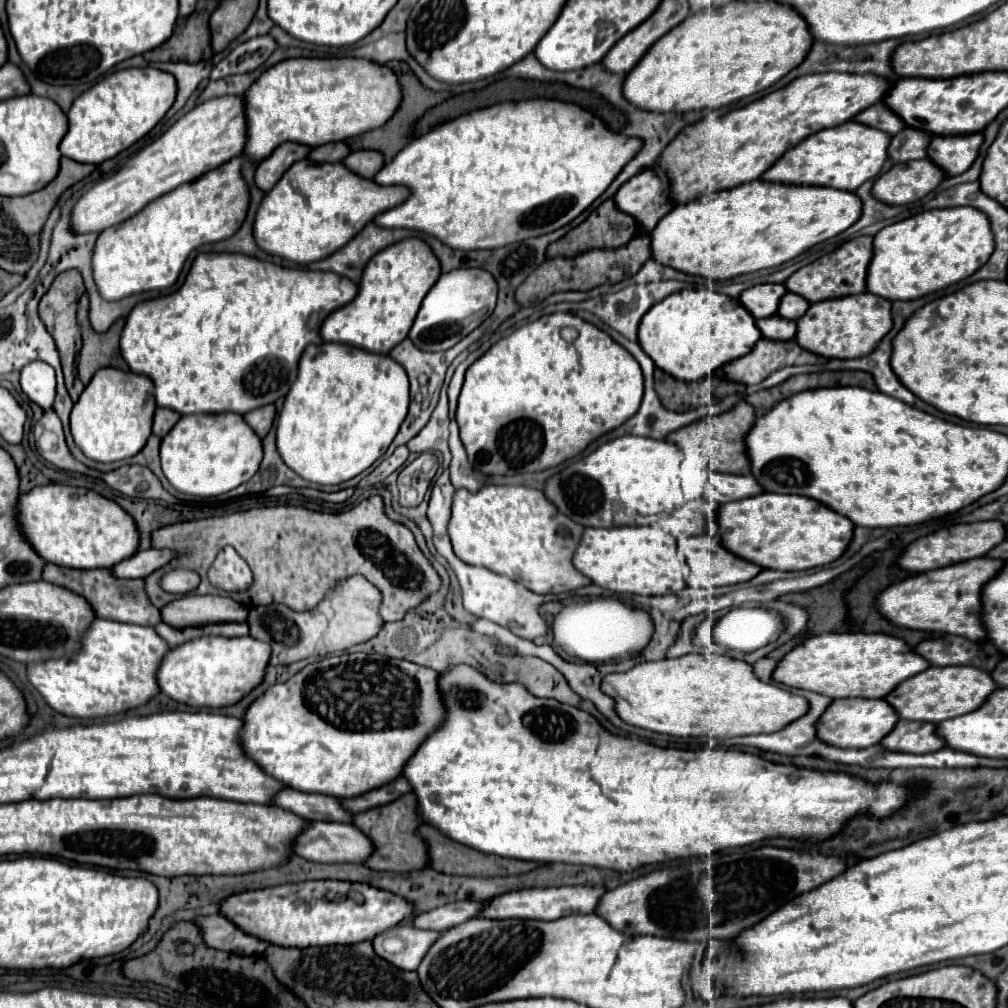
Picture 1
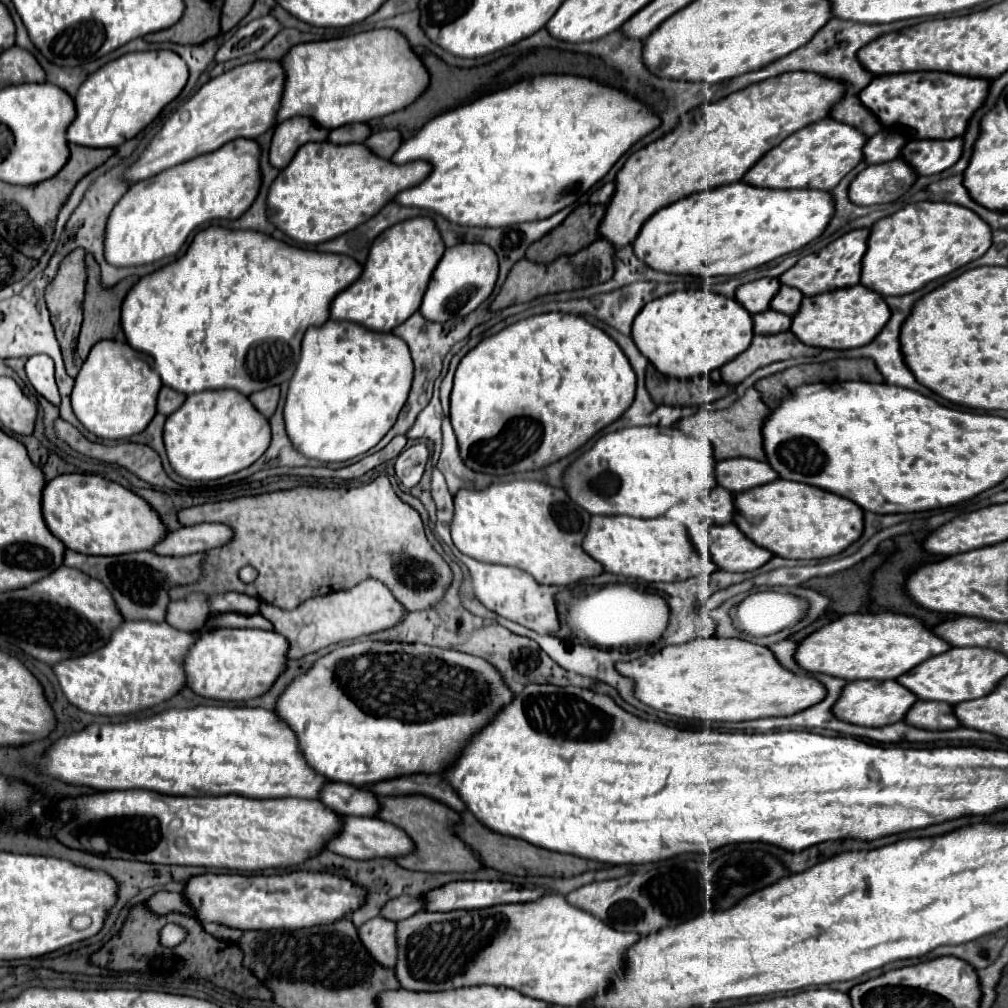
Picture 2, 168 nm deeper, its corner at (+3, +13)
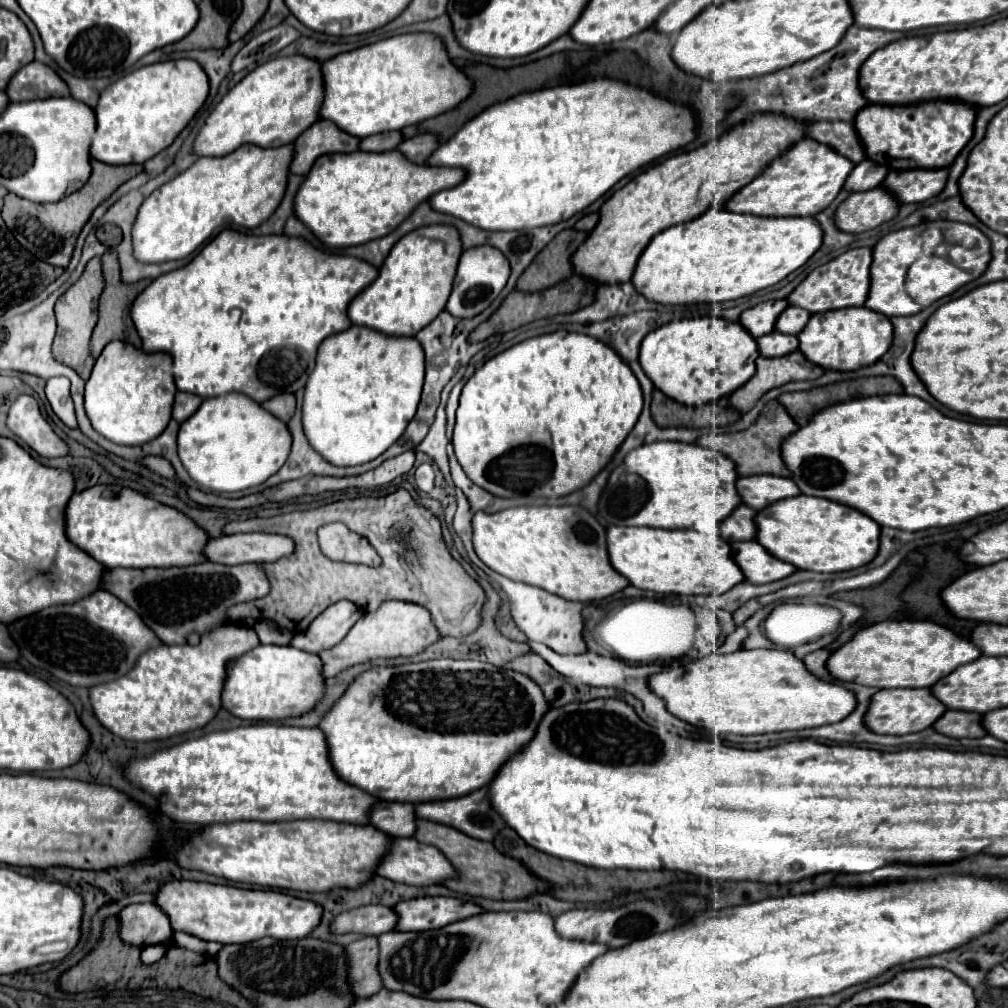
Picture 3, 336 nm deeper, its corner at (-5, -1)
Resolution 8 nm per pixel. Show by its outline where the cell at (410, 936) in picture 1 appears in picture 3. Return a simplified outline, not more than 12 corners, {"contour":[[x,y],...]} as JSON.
{"contour":[[365,936],[345,946],[347,982],[355,996],[383,988],[377,940]]}

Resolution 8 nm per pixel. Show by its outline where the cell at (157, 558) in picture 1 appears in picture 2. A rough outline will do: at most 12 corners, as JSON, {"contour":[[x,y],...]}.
{"contour":[[225,524],[183,526],[151,552],[187,556],[231,540]]}

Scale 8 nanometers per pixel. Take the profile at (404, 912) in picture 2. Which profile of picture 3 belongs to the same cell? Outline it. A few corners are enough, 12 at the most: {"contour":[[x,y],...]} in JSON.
{"contour":[[359,906],[331,922],[333,934],[379,936],[395,928],[387,906]]}

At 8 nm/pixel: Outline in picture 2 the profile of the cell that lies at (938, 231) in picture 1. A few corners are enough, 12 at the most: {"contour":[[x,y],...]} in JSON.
{"contour":[[951,202],[871,228],[861,284],[903,296],[977,260],[991,228]]}

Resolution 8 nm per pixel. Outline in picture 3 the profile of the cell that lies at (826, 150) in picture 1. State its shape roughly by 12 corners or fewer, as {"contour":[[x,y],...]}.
{"contour":[[811,138],[791,144],[723,204],[815,216],[853,164]]}

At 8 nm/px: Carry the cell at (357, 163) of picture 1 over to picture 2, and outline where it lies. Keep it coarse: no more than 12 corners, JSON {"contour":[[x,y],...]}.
{"contour":[[381,130],[363,142],[379,158],[391,158],[401,144],[397,130]]}

